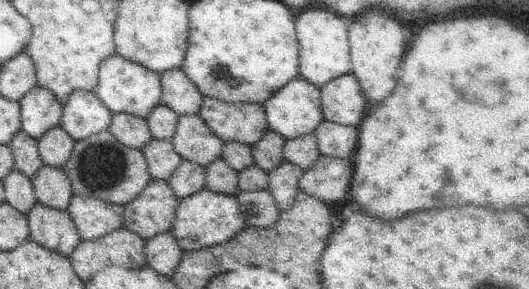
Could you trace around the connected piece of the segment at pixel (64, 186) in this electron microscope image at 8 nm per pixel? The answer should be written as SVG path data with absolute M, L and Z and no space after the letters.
M43 165L31 177L31 181L38 203L43 203L51 209L67 210L74 193L64 168Z

